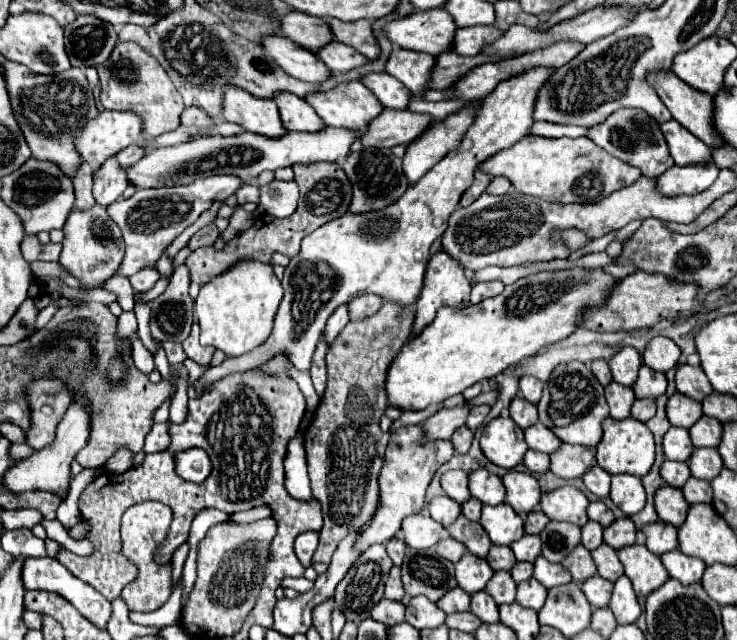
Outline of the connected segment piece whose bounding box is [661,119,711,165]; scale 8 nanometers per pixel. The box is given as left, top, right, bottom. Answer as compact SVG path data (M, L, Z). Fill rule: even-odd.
M675 119L661 125L665 141L669 145L669 153L675 165L691 165L691 163L707 163L711 157L711 149L703 145L693 133L689 133Z

